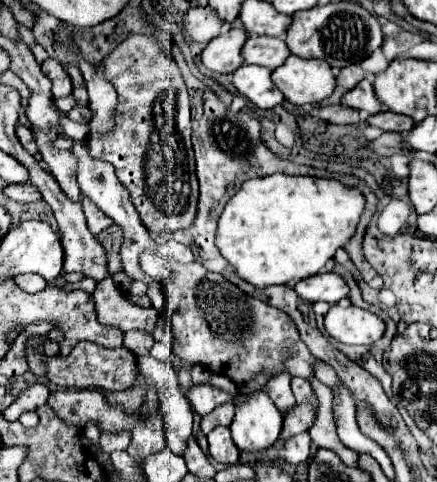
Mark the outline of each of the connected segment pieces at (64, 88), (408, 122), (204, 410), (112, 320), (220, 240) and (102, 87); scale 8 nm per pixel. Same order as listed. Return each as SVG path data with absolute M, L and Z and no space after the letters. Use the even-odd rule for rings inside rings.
M47 58L43 64L41 64L45 76L53 82L53 96L55 98L61 98L61 96L69 96L73 92L73 86L71 86L71 78L67 74L67 70L63 68L63 64L59 64L57 60L53 58Z
M389 110L387 112L379 112L375 116L369 116L367 122L371 126L377 126L377 128L387 130L387 132L409 132L415 126L413 118L403 116L403 114L395 114L395 112L389 112Z
M203 384L203 386L191 386L187 390L187 400L191 402L193 410L201 416L209 414L213 408L217 408L219 404L223 404L225 400L233 398L229 392L223 392L221 388L215 388L211 384Z
M111 278L97 282L93 298L95 298L97 316L101 318L103 324L117 326L123 332L129 332L129 330L153 332L155 330L159 312L153 306L141 308L141 306L131 304L127 296L117 290Z
M271 174L263 178L247 180L241 190L227 202L217 230L217 248L235 266L237 274L255 288L267 288L273 284L293 284L297 280L317 274L327 260L335 256L339 248L353 238L359 218L365 210L365 196L361 190L351 188L333 178L313 176L289 176Z
M81 60L79 70L89 90L89 108L91 108L89 130L107 132L109 128L113 128L113 108L117 106L117 92L111 86L111 82L107 82L95 72L89 60Z

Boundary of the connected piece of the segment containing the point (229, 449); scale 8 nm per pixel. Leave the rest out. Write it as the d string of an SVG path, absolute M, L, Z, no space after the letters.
M217 426L207 434L209 440L209 452L211 458L223 464L237 464L239 460L239 448L233 444L231 432L227 426Z

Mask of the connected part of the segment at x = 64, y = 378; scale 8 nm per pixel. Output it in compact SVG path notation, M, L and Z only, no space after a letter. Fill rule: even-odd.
M81 342L77 344L69 356L53 356L45 358L47 364L47 378L59 388L71 390L87 390L87 388L103 388L103 390L125 390L133 386L135 376L137 376L137 366L135 366L135 354L127 350L125 346L121 348L103 348L95 342Z

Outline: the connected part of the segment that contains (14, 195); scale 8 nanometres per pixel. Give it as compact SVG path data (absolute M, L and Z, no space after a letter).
M29 182L5 186L3 192L5 192L11 200L17 200L17 202L39 202L39 200L43 198L41 192L39 192L33 184L29 184Z

